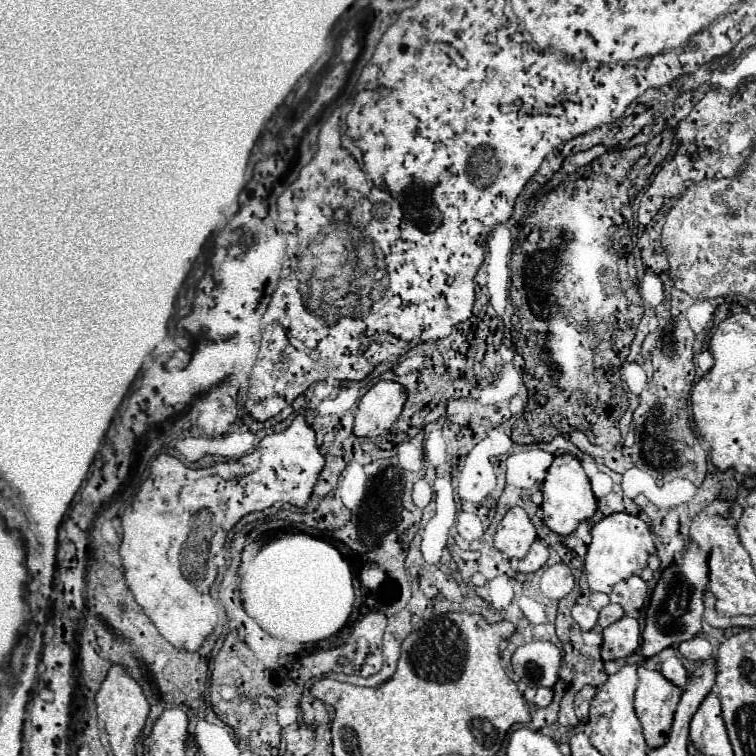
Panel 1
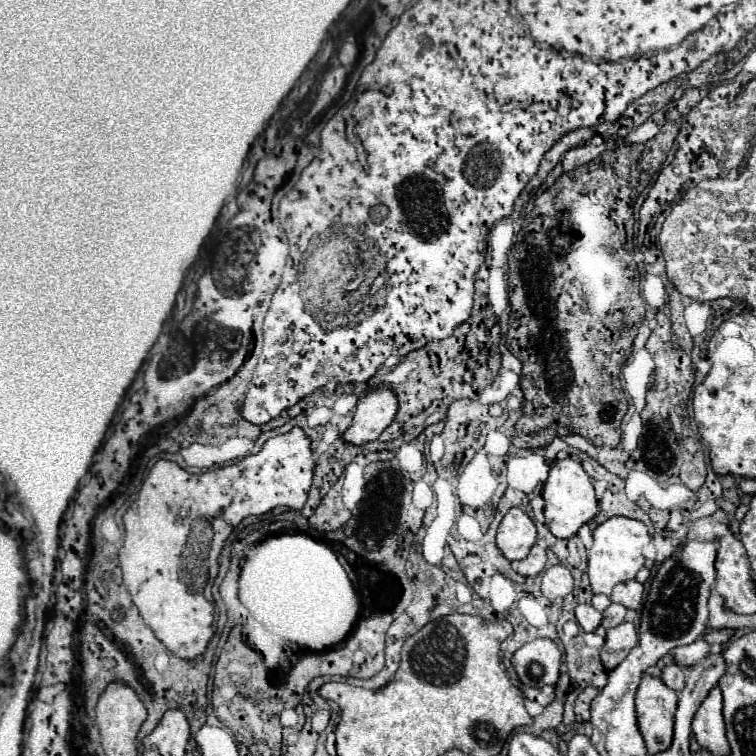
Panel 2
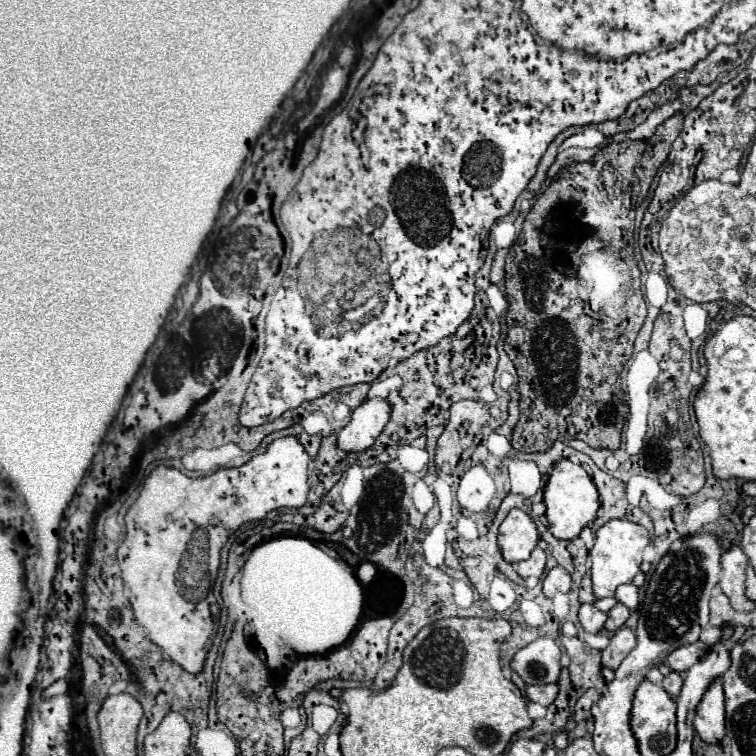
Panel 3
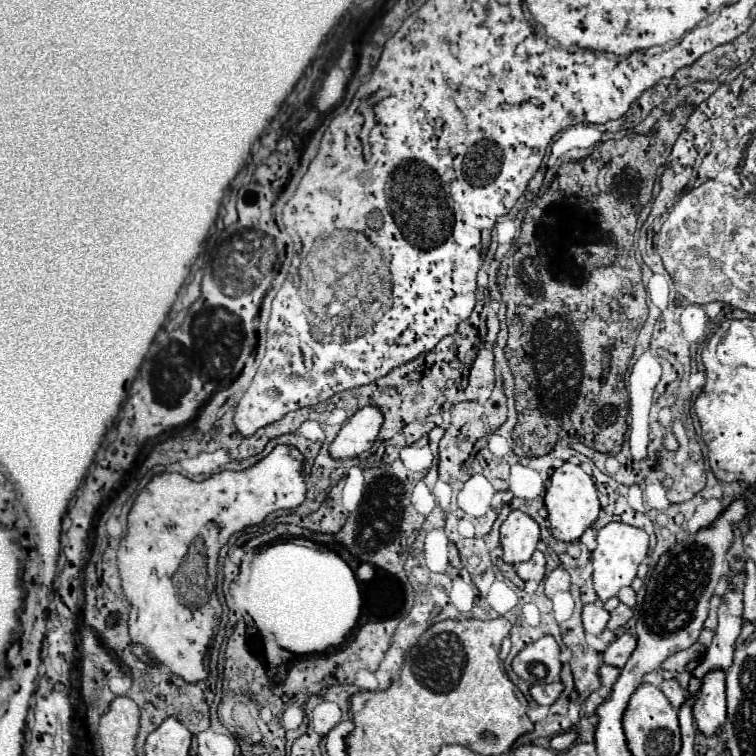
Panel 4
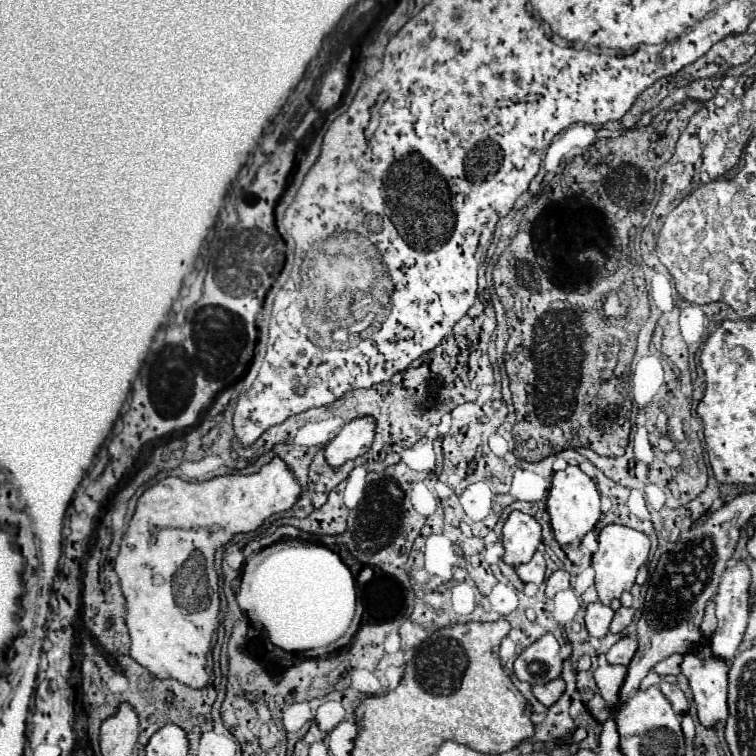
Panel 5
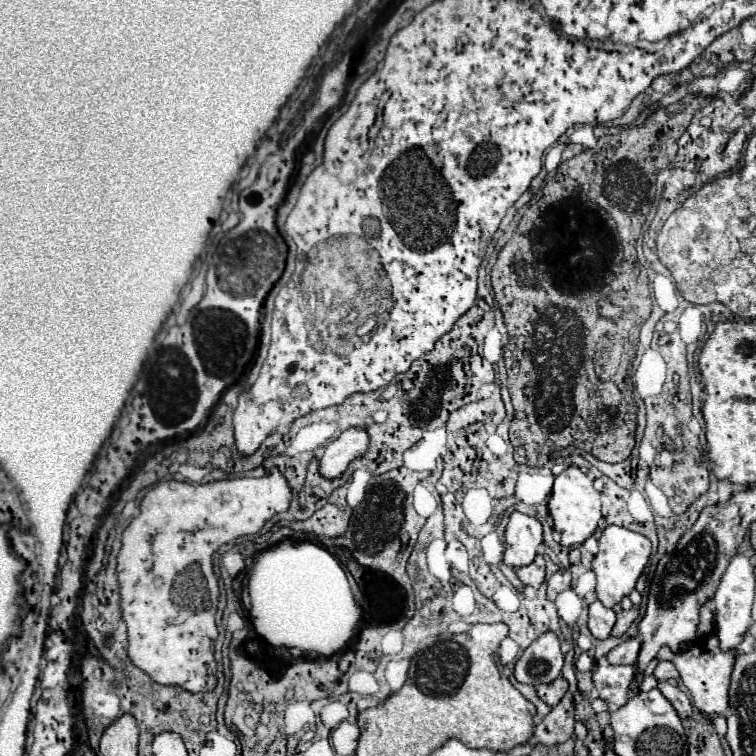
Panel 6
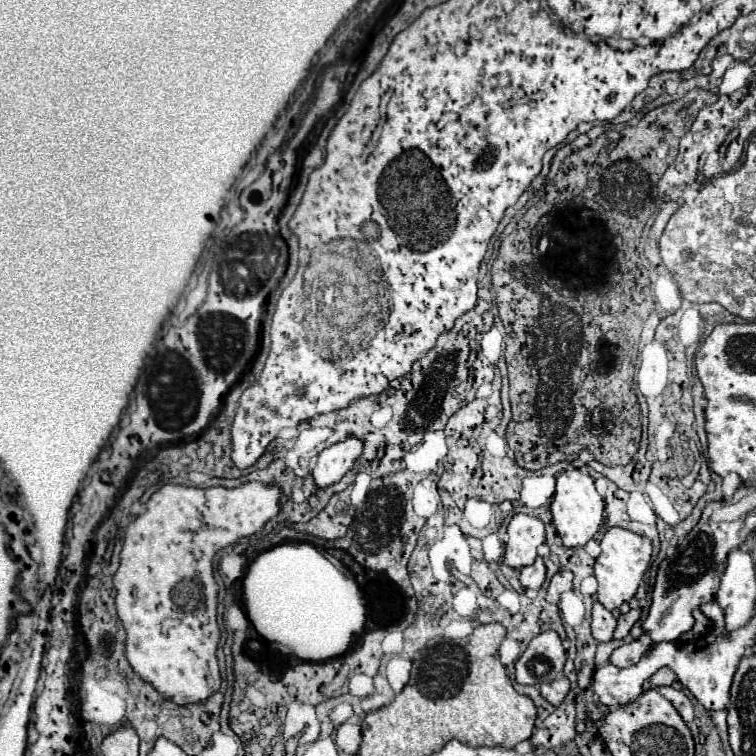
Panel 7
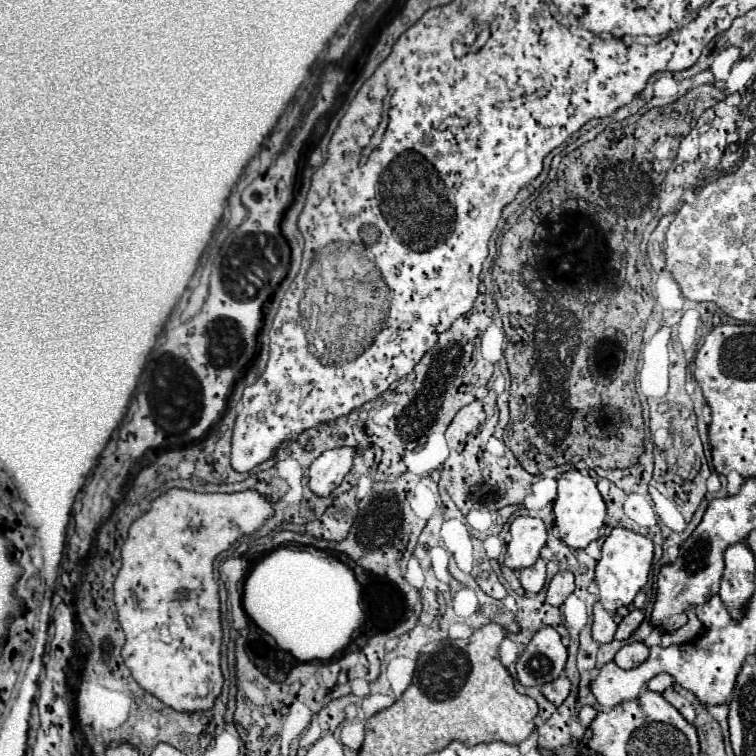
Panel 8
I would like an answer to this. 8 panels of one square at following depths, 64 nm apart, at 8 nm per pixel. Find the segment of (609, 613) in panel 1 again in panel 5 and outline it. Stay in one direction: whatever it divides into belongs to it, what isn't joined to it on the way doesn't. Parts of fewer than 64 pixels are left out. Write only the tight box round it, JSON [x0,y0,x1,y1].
[610,606,634,634]

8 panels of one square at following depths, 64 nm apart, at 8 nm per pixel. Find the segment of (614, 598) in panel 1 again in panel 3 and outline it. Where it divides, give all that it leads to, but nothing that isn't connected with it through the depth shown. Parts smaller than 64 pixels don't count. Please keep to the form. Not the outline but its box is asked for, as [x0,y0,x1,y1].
[614,584,640,610]

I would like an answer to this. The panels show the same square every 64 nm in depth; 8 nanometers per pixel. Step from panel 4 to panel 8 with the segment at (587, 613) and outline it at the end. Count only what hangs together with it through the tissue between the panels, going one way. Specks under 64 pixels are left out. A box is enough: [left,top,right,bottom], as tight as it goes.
[592,602,616,644]

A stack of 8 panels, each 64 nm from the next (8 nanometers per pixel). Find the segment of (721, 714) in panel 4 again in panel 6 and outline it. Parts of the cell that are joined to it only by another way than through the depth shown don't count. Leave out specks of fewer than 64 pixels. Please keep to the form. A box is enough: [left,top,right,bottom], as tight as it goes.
[646,636,736,718]

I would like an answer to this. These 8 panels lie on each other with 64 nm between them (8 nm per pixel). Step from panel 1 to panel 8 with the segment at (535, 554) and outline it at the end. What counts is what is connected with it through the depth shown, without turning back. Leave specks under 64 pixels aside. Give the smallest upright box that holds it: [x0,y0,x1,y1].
[520,558,546,592]

